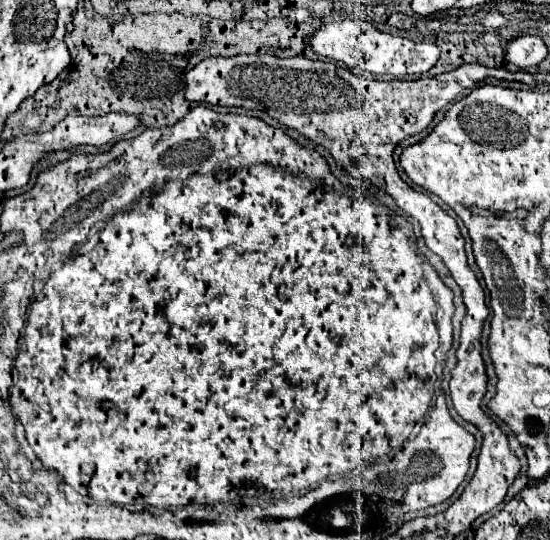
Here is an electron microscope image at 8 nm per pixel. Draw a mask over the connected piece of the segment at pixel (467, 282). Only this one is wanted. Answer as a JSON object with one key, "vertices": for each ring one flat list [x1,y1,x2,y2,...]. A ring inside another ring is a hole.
{"vertices":[[236,55,236,57,208,57,204,61,200,61,188,75,186,75,186,99,190,101,200,101,200,103,210,103,210,105,226,105,226,107,246,107,246,109,264,109,270,117,274,117,276,121,280,121,282,125,296,129,300,135,304,135,306,139,310,139,316,145,322,145,324,149,330,151,330,155,334,157,336,165,340,169,344,169,344,173,348,173,348,167,356,167,358,173,368,179,372,185,378,185,378,189,382,189,384,193,388,193,396,205,400,209,404,209,404,213,412,215,420,227,422,227,422,237,428,245,430,251,434,251,436,255,442,257,442,261,446,263,446,267,450,269,454,281,460,285,462,295,464,295,464,305,466,305,466,317,462,321,462,333,460,333,460,345,456,349,456,367,452,369,452,379,450,379,450,395,452,395,452,403,454,409,458,411,458,415,476,425,478,431,482,433,482,451,494,451,494,449,510,449,506,435,500,431,500,427,486,415,480,411,480,401,486,393,486,371,484,371,484,361,480,357,480,335,482,335,482,323,488,315,486,303,484,303,484,291,478,283,478,279,474,277,474,273,468,269,466,265,466,253,464,253,464,239,460,235,460,229,456,225,456,221,444,211,440,209,428,195,414,191,412,187,408,187,396,167,394,167,394,159,392,159,392,151,394,147,406,139,408,135,414,135,418,131,424,131,434,113,438,109,442,109,444,105,448,105,458,93,462,93,464,89,470,89,472,85,484,81,486,77,508,77,508,75,498,75,496,69,488,69,482,65,460,65,456,71,450,73,442,73,436,77,420,77,414,81,380,81,380,79,366,79,362,75,356,75,350,69,338,69,334,63,330,61,310,61,306,57,288,57,288,59,280,59,280,57,272,57,272,55],[320,107,342,107,342,109,332,109,332,111,318,111]]}

